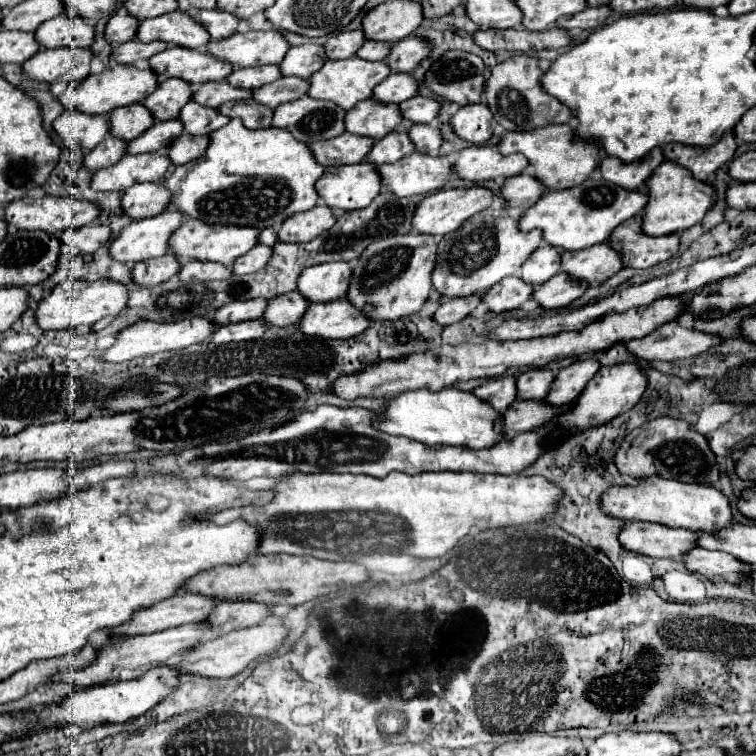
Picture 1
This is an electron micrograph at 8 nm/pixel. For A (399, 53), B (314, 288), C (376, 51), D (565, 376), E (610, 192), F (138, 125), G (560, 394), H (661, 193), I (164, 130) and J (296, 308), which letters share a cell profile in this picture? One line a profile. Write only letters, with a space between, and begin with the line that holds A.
A
B
C
D G
E
F
H
I
J

